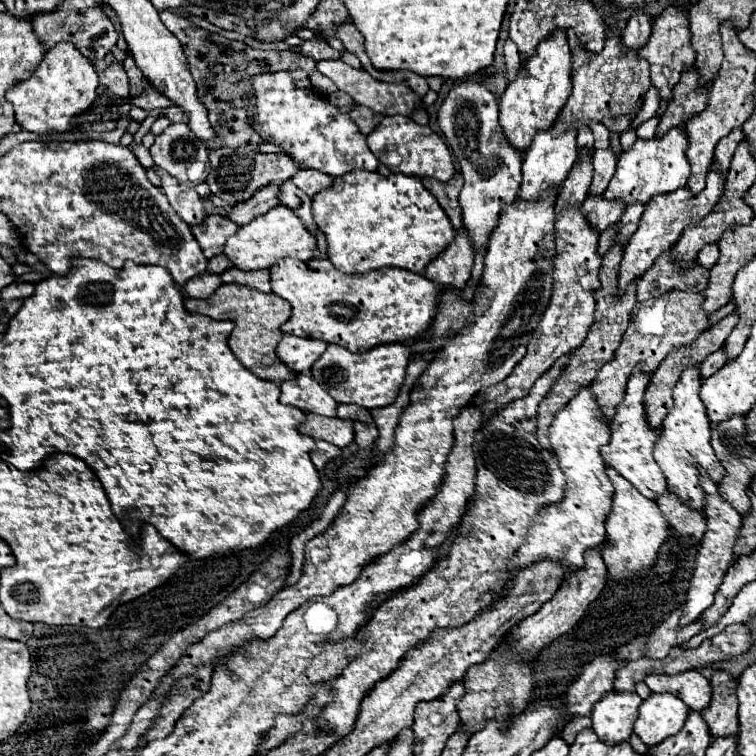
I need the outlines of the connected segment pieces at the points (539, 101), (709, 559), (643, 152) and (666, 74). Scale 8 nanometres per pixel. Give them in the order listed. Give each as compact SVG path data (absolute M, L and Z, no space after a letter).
M554 29L546 39L542 39L536 47L534 55L528 55L520 61L520 69L516 77L508 83L506 91L500 97L500 125L508 137L508 141L526 151L532 143L532 137L540 125L552 125L558 119L558 113L568 101L572 91L572 53L568 47L566 31Z
M700 471L700 485L704 489L704 497L706 497L706 507L704 507L704 517L706 517L706 531L704 537L700 541L698 547L698 555L696 555L696 567L692 573L692 581L690 581L690 589L686 593L686 603L684 603L684 611L680 617L680 625L688 625L694 619L698 619L714 601L714 593L724 577L724 573L734 565L734 543L736 543L736 533L740 529L740 513L720 497L716 483L708 477L708 473Z
M686 123L672 127L662 137L652 139L636 139L634 145L620 153L616 163L616 173L604 191L606 199L622 199L626 205L632 201L646 203L650 197L658 193L668 193L684 187L690 177L690 163L686 157L688 151L688 135L686 135Z
M668 5L656 19L652 25L652 35L648 39L648 43L638 49L638 55L644 57L650 63L650 79L656 85L660 97L664 101L672 99L672 87L678 83L680 73L688 67L694 65L696 61L696 53L692 49L690 43L690 23L688 23L688 11L684 7L678 5Z

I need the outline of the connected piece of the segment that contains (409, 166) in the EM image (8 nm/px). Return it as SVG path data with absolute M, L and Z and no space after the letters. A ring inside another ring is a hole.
M404 115L384 117L382 123L368 135L368 147L390 171L396 173L448 181L456 171L452 155L442 137L436 135L428 125L418 125L412 117Z

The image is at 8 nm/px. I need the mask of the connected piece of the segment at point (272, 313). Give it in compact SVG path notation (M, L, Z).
M220 285L208 299L186 299L186 309L190 313L202 313L212 319L226 319L232 317L236 327L230 335L230 349L236 355L236 359L254 375L262 379L272 379L276 383L282 383L286 379L296 377L296 373L276 357L276 345L282 339L282 323L290 317L290 303L276 293L260 293L256 289L244 287L244 285Z

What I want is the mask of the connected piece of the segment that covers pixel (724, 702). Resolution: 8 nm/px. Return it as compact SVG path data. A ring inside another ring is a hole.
M716 669L710 679L712 699L706 709L700 711L706 721L710 735L736 735L738 733L738 699L736 699L736 681L724 669Z

